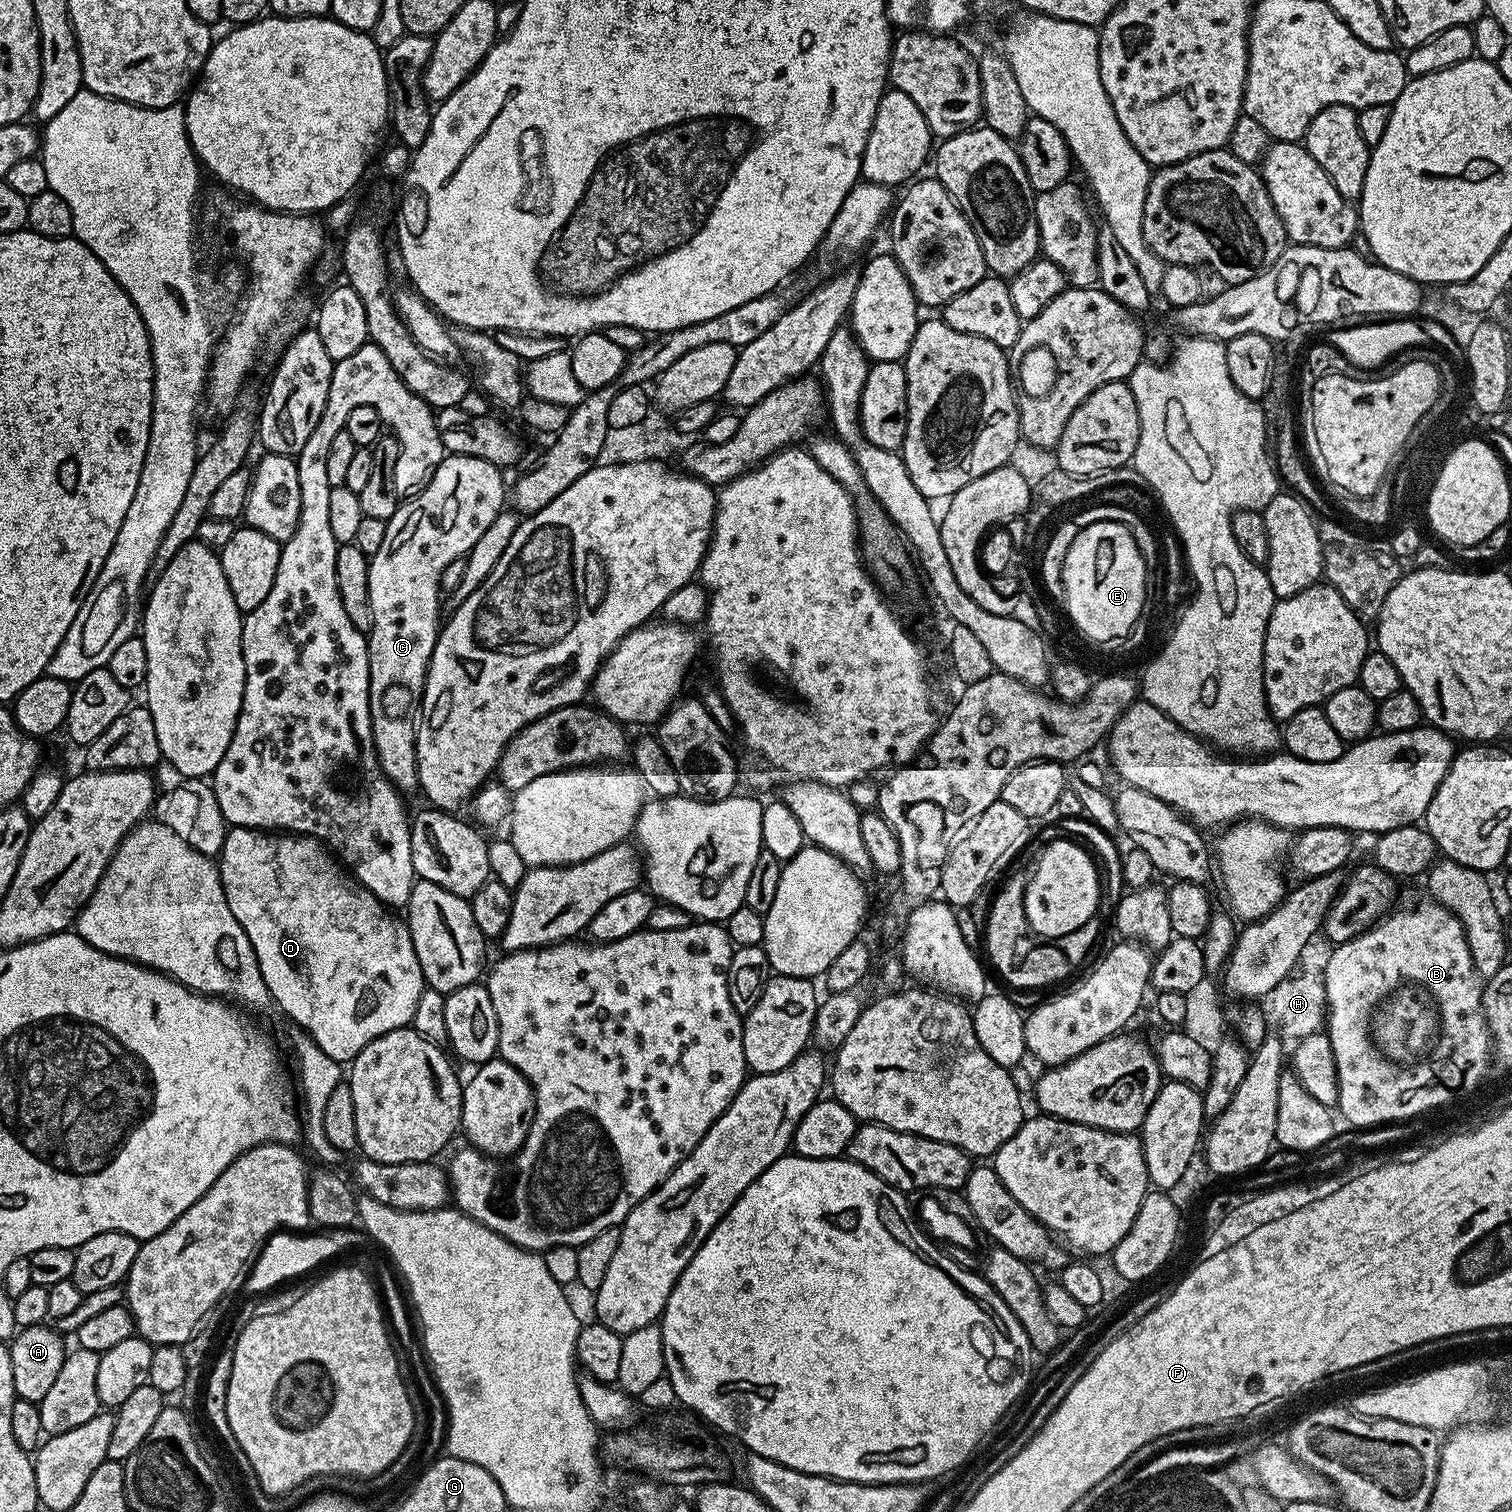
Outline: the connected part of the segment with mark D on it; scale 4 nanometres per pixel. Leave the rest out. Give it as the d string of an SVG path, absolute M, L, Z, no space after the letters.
M232 826L224 833L224 849L219 854L218 867L226 902L230 902L230 910L234 913L234 918L238 918L238 922L250 938L250 946L254 946L254 954L258 958L258 966L262 970L262 978L268 987L271 1003L277 1004L300 1027L297 1029L311 1036L312 1041L325 1054L341 1062L351 1062L367 1044L374 1042L374 1038L390 1030L398 1030L411 1025L414 1009L418 1007L418 998L422 998L426 985L422 966L418 966L418 954L414 954L414 942L410 938L407 923L401 917L399 920L398 917L391 916L391 914L396 914L389 911L373 892L361 886L359 880L349 875L338 863L337 857L315 836L273 834L268 830Z

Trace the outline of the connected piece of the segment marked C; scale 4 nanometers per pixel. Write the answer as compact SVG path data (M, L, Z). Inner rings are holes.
M451 454L445 455L444 460L438 466L438 470L434 470L434 478L430 478L427 486L417 496L405 499L397 507L396 513L386 521L386 538L382 538L382 546L378 550L378 554L371 556L368 561L370 610L372 611L372 631L367 633L368 677L370 678L370 690L368 691L368 697L370 698L370 722L372 723L372 733L374 734L376 756L380 759L380 768L384 771L384 775L401 790L407 790L407 788L415 789L418 784L416 774L416 725L420 719L420 700L424 696L424 683L428 681L428 663L434 654L436 638L442 627L442 616L440 620L440 599L442 599L440 583L442 582L442 570L446 570L446 566L450 566L450 562L465 559L469 550L474 546L474 542L478 542L478 538L482 538L486 526L490 526L490 522L494 522L494 518L498 518L498 514L505 507L506 480L504 484L503 478L500 477L500 472L501 469L497 465L486 462L482 458L453 456Z

